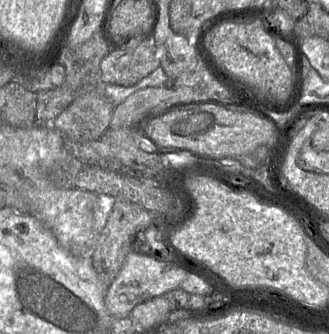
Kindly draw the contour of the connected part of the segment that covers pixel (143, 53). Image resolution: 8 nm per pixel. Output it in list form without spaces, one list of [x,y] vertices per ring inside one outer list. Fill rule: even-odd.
[[[154,37],[111,50],[100,64],[100,83],[133,86],[160,66]]]

